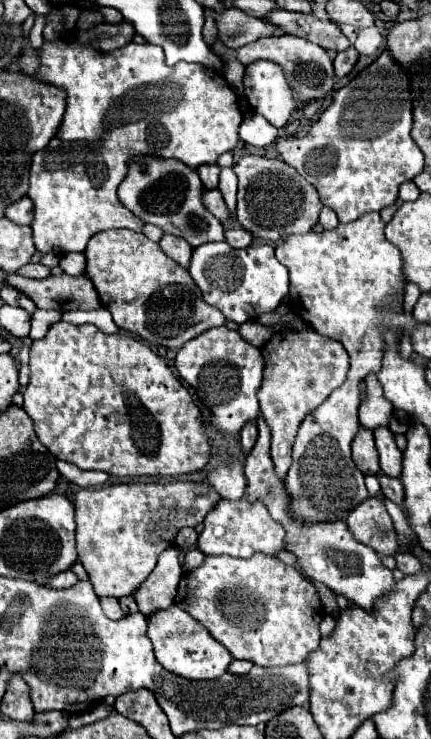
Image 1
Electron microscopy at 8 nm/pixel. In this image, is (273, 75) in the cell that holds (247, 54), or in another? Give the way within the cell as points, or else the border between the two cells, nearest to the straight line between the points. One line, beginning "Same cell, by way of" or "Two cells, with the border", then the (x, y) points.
Two cells, with the border (245, 66), (259, 60), (274, 61), (274, 63), (281, 65), (281, 68), (284, 68), (289, 86), (292, 86), (295, 94), (300, 98), (297, 110)

